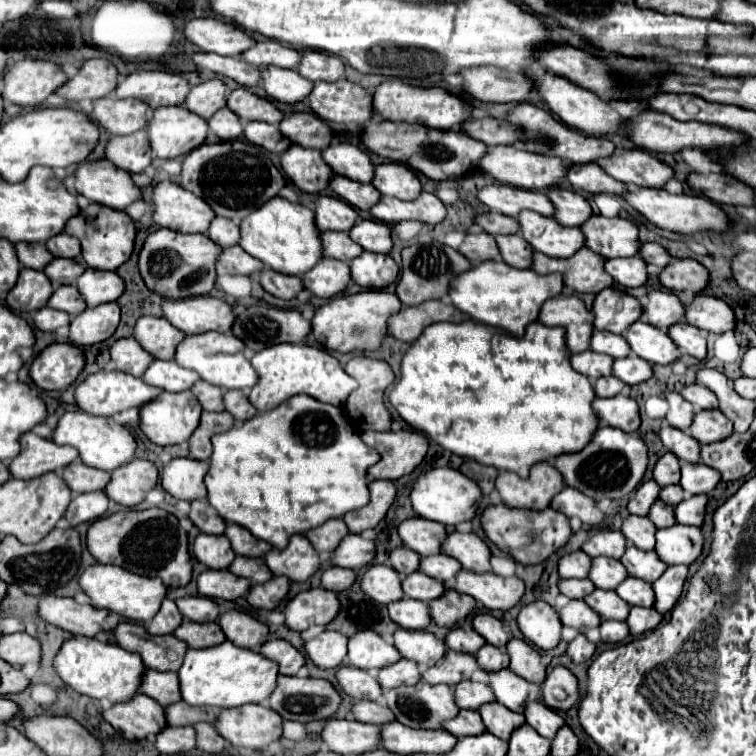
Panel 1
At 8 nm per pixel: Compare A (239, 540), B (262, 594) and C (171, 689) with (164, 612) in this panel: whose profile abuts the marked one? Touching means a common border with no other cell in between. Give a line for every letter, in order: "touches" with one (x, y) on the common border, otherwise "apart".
A: apart
B: apart
C: apart

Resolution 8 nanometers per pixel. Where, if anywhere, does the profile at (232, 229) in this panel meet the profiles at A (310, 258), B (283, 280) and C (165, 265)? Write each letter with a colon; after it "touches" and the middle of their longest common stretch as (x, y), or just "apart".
A: touches (239, 233)
B: apart
C: touches (212, 240)

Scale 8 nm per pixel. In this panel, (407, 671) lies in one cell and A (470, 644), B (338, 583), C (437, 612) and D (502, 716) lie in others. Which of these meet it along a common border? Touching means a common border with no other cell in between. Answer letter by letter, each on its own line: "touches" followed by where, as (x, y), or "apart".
A: apart
B: apart
C: apart
D: apart

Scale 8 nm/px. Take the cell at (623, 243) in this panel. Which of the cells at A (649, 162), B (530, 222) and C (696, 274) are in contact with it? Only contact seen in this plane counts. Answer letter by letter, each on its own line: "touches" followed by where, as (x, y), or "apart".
A: apart
B: touches (582, 235)
C: apart

